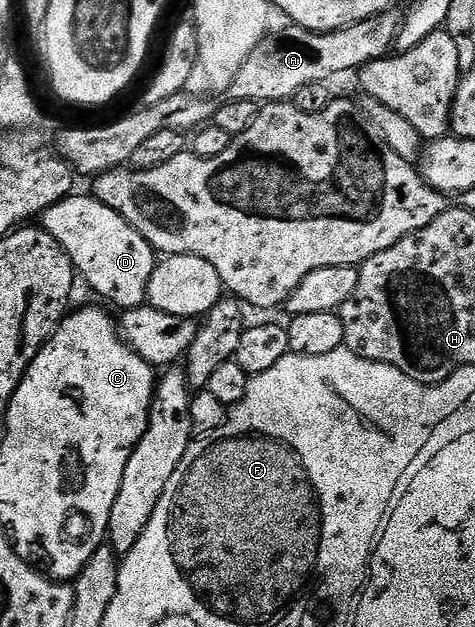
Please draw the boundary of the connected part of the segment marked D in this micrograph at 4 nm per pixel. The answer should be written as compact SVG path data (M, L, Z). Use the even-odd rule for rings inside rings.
M93 196L63 198L41 215L40 226L64 248L74 262L75 271L88 280L99 299L118 306L119 311L147 305L146 293L156 265L156 251L124 216L108 208L108 204Z

